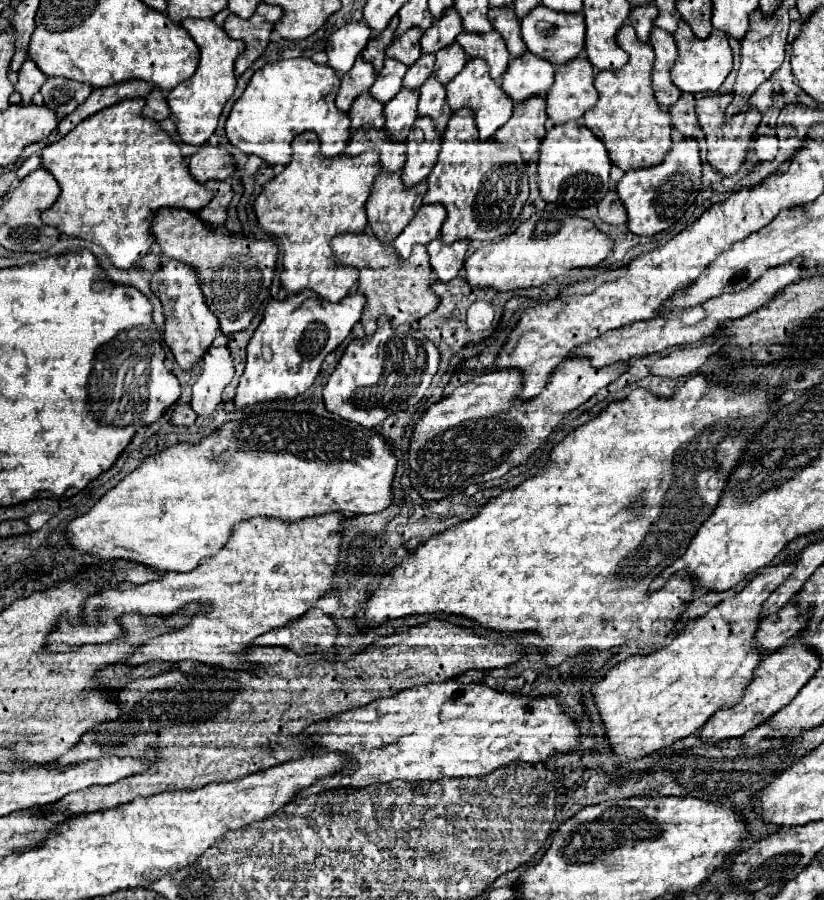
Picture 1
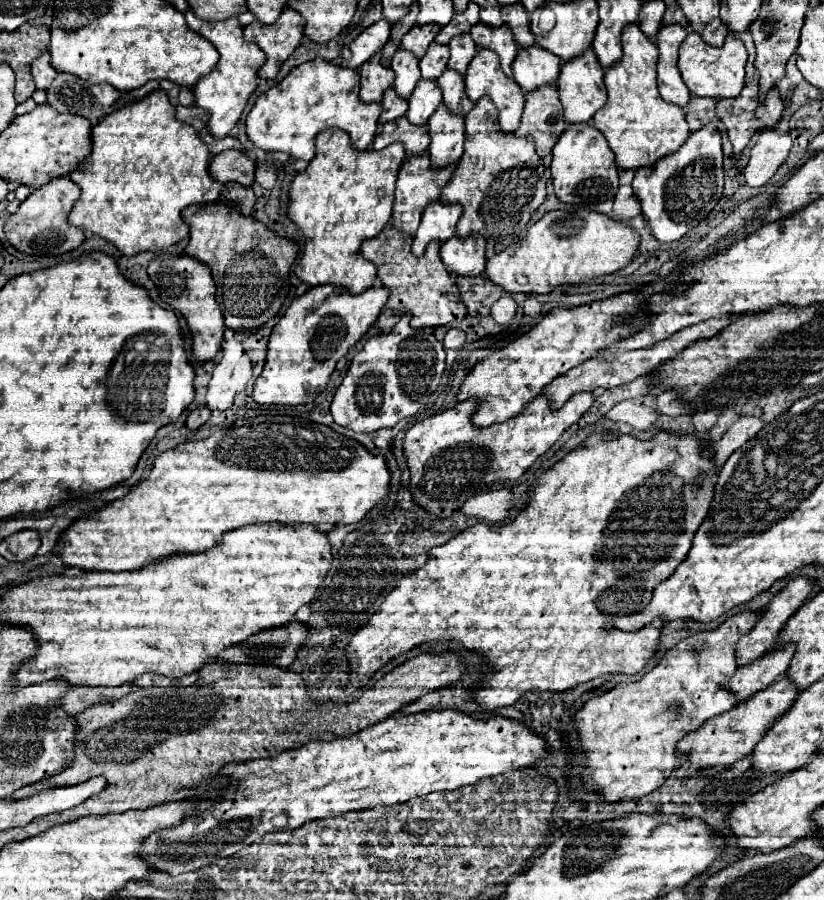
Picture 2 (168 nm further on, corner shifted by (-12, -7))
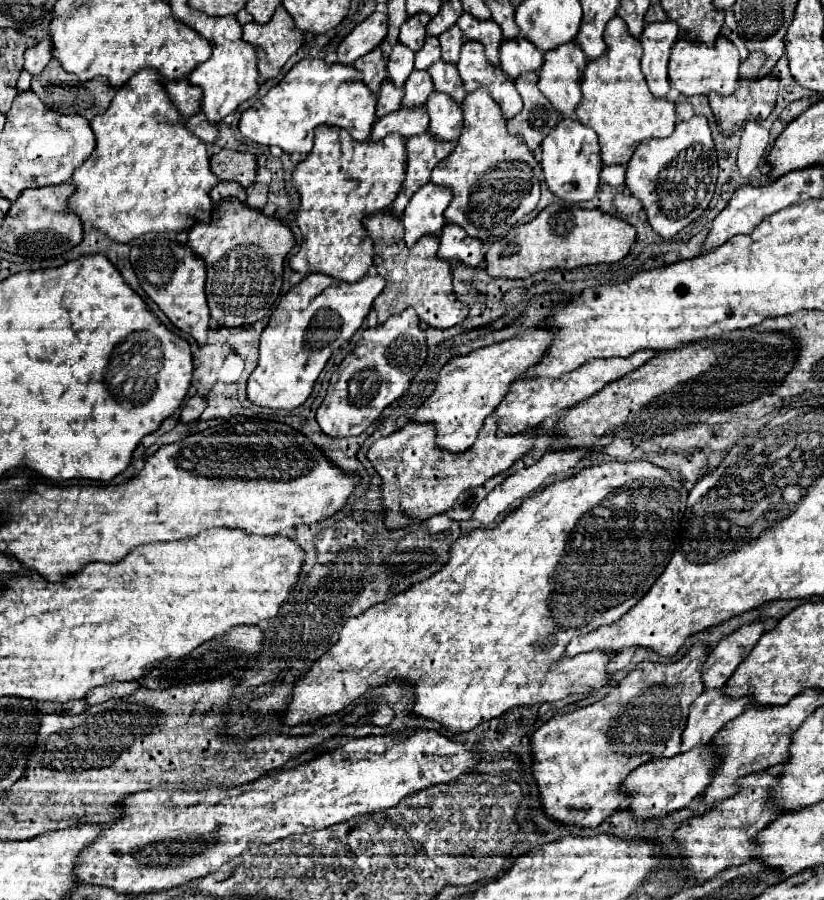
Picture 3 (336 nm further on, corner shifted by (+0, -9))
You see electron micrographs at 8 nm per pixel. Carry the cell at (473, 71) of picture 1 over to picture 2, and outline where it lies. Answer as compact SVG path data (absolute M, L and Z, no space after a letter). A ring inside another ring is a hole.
M479 51L473 61L469 63L469 69L465 73L465 93L467 97L475 103L479 101L481 97L489 97L497 111L499 111L499 125L501 125L501 131L503 133L513 133L515 127L519 125L519 119L521 119L521 113L523 113L523 107L525 107L525 95L521 91L521 87L517 83L513 83L513 79L507 79L499 67L499 57L493 53L493 51Z

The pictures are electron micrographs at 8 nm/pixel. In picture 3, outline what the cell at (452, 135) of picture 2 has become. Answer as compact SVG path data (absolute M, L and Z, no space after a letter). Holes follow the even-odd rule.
M433 91L425 105L431 117L429 133L439 137L441 141L453 141L461 135L463 111L461 105L453 101L453 97L447 97L447 93Z

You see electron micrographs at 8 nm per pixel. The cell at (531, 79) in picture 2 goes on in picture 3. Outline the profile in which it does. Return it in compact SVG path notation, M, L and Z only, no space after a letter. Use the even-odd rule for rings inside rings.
M523 35L503 41L499 57L501 69L513 79L527 71L539 71L543 65L543 51L535 49L535 45L531 45L531 41L527 41Z

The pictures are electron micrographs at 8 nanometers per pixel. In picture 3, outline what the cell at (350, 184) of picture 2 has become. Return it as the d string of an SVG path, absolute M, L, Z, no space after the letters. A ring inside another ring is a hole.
M319 125L315 129L315 145L311 153L295 167L293 183L301 195L301 209L297 213L297 225L305 237L301 249L291 257L291 269L309 275L325 273L329 277L355 283L369 273L373 265L373 241L363 229L363 219L391 205L401 189L407 167L405 139L399 133L391 133L381 141L355 141L345 129Z

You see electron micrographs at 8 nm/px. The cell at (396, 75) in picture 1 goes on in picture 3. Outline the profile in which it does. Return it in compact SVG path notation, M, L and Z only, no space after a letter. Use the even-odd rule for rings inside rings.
M397 43L389 55L389 65L387 65L387 71L393 79L393 83L397 87L403 87L409 73L413 71L413 51L407 49L405 45Z

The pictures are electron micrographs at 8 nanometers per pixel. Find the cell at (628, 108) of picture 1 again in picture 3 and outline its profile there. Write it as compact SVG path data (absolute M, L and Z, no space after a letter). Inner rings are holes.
M613 17L607 23L605 43L607 43L607 51L599 59L591 59L587 63L587 69L583 71L583 81L581 81L583 101L577 105L575 113L583 125L589 125L599 135L599 147L601 147L603 163L605 165L625 165L631 159L635 147L645 137L669 137L669 133L673 131L673 127L677 123L675 103L669 101L667 97L653 97L651 91L647 89L645 77L641 73L641 43L639 43L639 39L629 35L627 25L621 17Z

